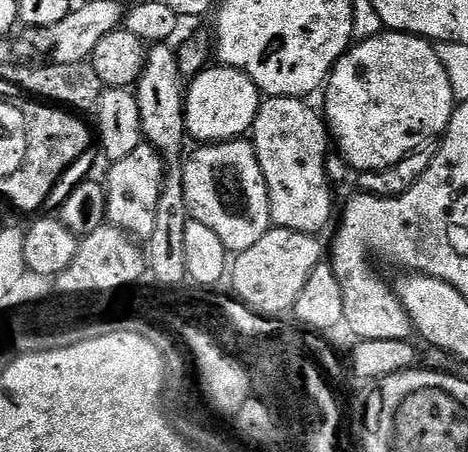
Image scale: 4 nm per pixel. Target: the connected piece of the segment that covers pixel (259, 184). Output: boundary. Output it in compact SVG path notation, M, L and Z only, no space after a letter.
M252 140L205 143L191 153L184 158L181 170L190 218L203 223L203 227L211 227L230 254L247 251L273 225L267 183Z

